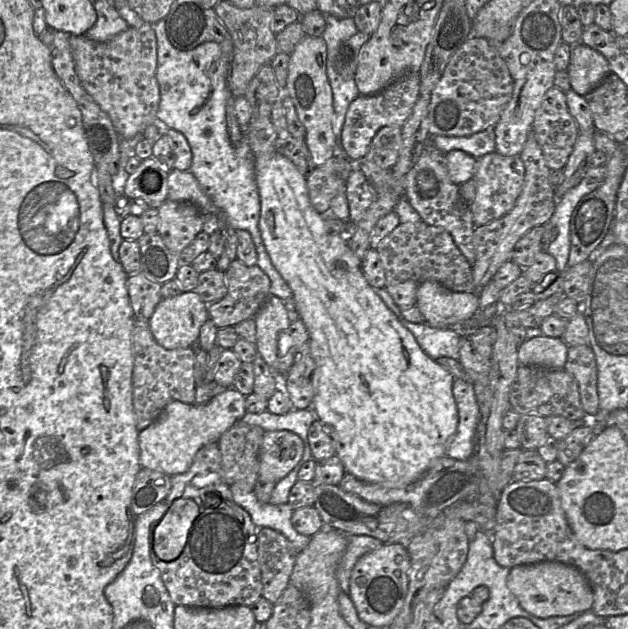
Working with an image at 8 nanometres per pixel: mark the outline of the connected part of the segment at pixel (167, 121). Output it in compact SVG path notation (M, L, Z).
M165 18L153 24L153 28L157 39L156 79L160 90L157 122L163 129L177 130L186 137L192 151L192 164L189 171L211 199L214 207L224 212L230 225L235 230L242 229L250 233L257 251L257 265L270 279L269 294L283 301L292 298L291 288L273 266L261 237L259 229L261 204L255 179L255 156L245 137L238 146L234 146L229 139L226 104L231 57L214 41L204 42L191 50L175 48L167 38Z

